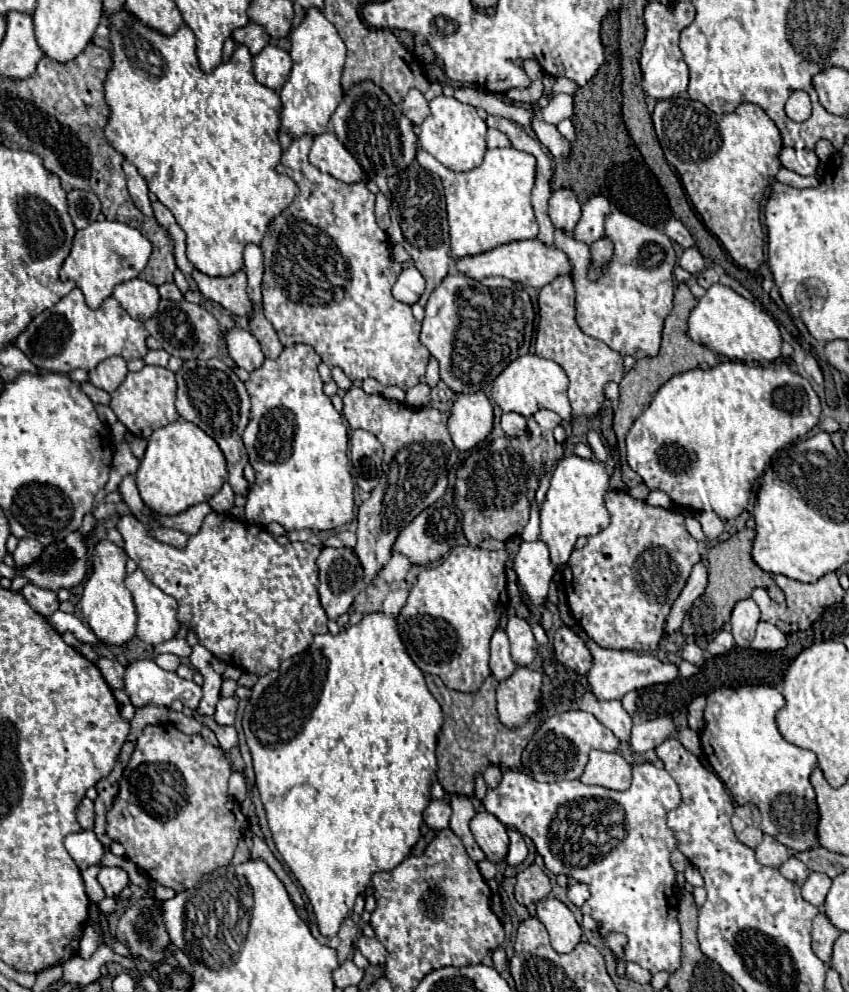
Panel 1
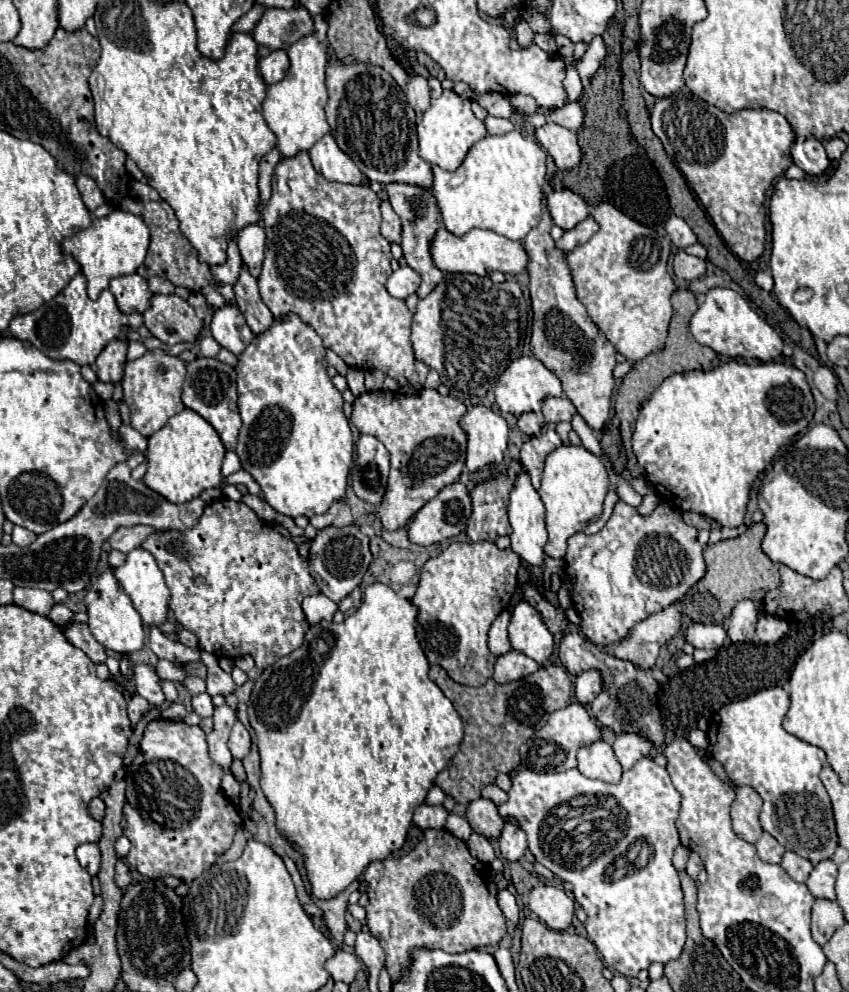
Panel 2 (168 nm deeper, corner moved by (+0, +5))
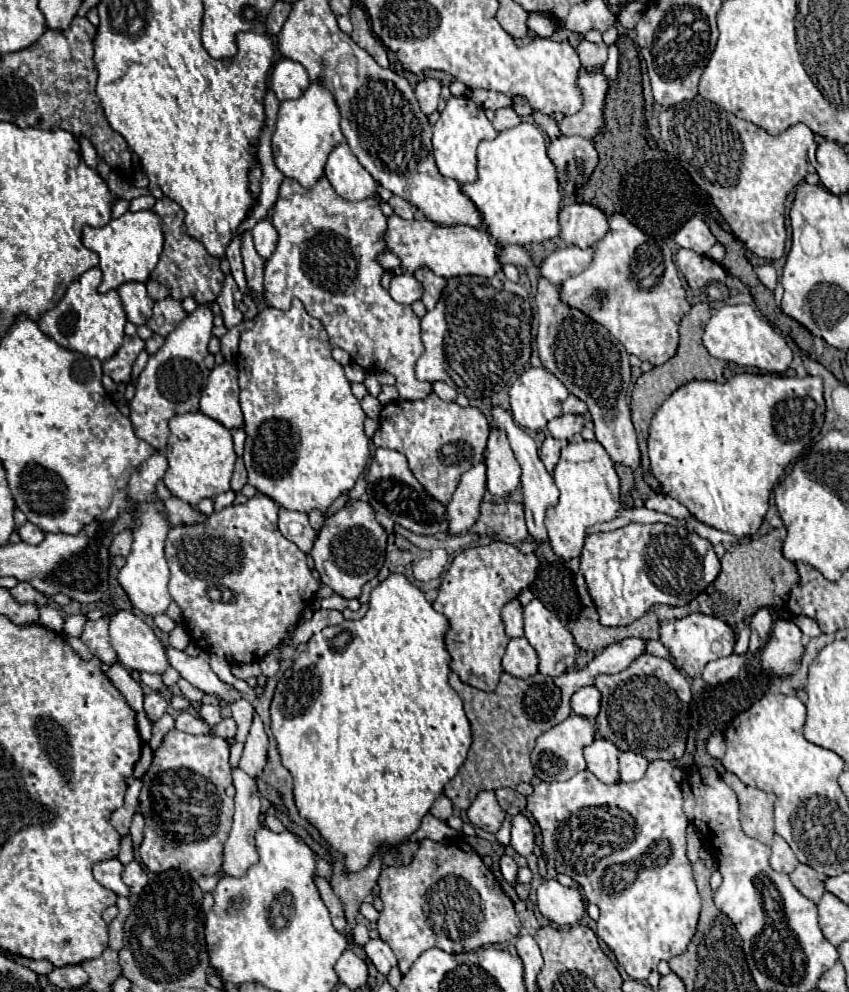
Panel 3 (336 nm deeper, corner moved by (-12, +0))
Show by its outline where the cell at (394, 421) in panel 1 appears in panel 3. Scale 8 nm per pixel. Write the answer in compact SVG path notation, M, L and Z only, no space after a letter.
M436 393L418 401L394 401L380 413L380 429L374 435L376 447L388 447L406 455L414 477L436 497L448 505L462 473L466 473L486 451L490 425L480 409L446 403Z

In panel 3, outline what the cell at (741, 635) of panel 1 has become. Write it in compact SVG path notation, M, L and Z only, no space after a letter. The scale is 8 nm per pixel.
M766 607L758 609L752 617L750 617L750 625L752 625L752 637L750 637L750 653L756 653L760 651L766 643L768 643L768 637L772 633L772 615Z

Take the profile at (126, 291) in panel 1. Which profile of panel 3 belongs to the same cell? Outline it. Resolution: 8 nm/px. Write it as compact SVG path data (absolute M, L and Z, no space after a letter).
M124 283L118 287L118 295L120 299L124 297L126 317L134 325L144 325L152 317L154 301L148 297L144 283Z

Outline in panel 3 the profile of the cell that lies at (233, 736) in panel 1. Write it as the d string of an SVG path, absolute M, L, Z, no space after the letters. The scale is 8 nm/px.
M254 715L248 739L244 743L244 751L242 751L242 759L240 759L240 769L244 773L248 773L250 777L260 777L266 765L266 747L268 747L268 737L262 725L262 719L258 715Z

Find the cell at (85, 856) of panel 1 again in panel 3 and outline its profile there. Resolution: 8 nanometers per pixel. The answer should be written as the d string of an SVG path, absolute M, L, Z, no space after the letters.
M110 859L110 861L102 861L94 867L94 877L96 881L114 891L116 895L122 895L122 897L128 897L130 895L130 889L124 885L122 881L122 873L124 873L124 865L118 861L118 859Z

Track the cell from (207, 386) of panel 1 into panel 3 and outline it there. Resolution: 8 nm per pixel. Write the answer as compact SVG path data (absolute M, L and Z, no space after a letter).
M234 363L216 365L200 399L200 411L228 429L244 427L238 403L238 369Z

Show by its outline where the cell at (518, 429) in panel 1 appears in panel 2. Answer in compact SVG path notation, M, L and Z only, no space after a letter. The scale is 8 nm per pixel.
M526 412L526 414L516 416L516 424L518 424L518 428L520 428L522 434L528 434L530 436L530 434L538 434L540 432L540 424L544 426L544 418L542 416L536 416L534 412Z

